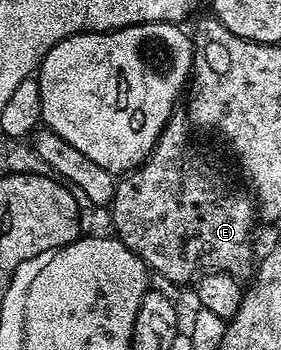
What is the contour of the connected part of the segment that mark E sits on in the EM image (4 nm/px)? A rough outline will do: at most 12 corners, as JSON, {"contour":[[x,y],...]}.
{"contour":[[170,115],[117,179],[113,233],[155,275],[249,275],[256,203]]}

